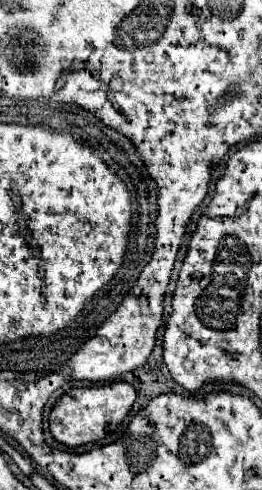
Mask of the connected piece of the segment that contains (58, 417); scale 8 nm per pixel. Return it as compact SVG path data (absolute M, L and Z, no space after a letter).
M115 381L103 387L75 387L75 389L69 389L53 405L49 415L49 429L59 443L69 447L95 443L117 429L117 425L131 411L133 401L135 401L135 389L127 381Z

